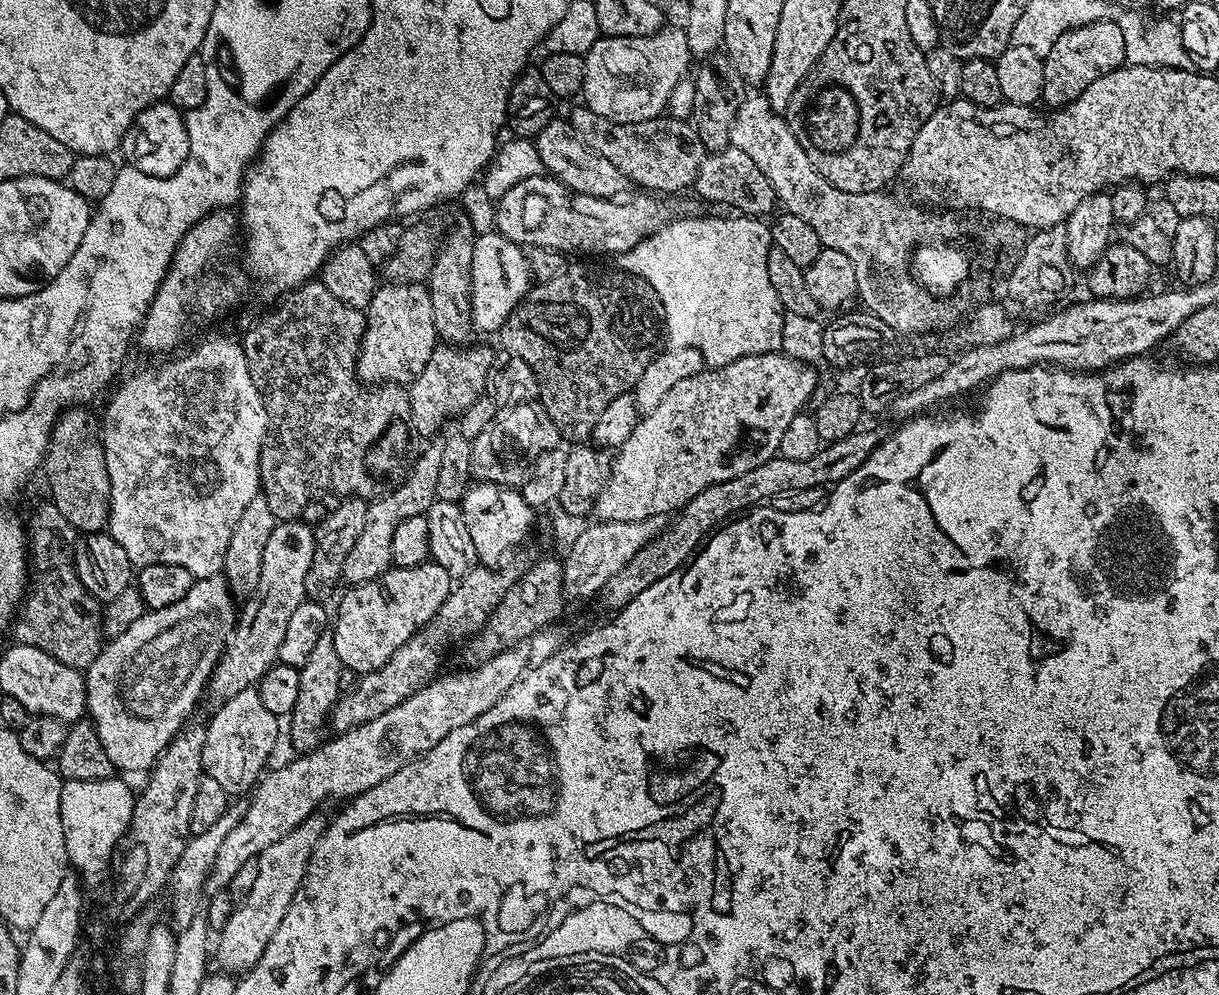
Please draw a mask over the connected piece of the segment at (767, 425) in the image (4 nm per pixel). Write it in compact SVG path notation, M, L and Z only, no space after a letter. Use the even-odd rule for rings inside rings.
M777 350L763 352L757 356L738 358L721 368L703 370L694 374L693 377L682 378L682 382L678 382L678 386L674 386L674 390L670 390L670 394L666 394L662 398L662 402L658 402L658 406L654 406L652 412L641 415L639 422L634 426L634 432L630 434L630 438L626 438L626 442L621 448L615 449L610 460L608 480L605 481L594 501L594 508L596 507L595 519L597 521L609 520L610 522L638 522L640 519L650 518L651 515L667 517L671 514L670 512L674 511L675 513L684 505L690 503L695 496L702 495L707 488L715 484L732 483L732 480L746 474L747 471L754 470L755 467L762 466L767 460L771 460L780 451L782 434L785 433L787 426L790 425L796 415L808 408L808 399L816 392L816 372L814 368L811 363L795 360L794 357L785 356L782 351ZM752 406L758 406L760 414L752 412Z

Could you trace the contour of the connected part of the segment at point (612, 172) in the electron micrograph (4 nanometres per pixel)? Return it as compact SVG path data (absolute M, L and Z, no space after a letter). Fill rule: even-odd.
M557 118L547 124L534 138L539 167L550 177L560 180L564 187L584 197L602 198L616 196L626 187L624 175L610 166L606 158L593 154L585 148L572 130L567 119Z

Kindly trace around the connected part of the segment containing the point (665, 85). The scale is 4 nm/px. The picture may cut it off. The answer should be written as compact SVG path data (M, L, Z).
M661 27L653 36L604 36L588 51L584 57L583 103L594 114L610 118L616 124L637 124L655 120L668 104L672 91L680 84L680 79L688 72L688 63L694 59L688 33L683 27Z

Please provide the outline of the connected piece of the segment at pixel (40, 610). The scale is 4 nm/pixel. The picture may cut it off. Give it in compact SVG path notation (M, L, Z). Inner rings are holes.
M69 567L51 570L50 574L40 576L40 580L36 583L36 592L30 594L32 600L28 600L28 608L24 608L24 616L20 616L20 632L14 637L15 643L34 646L71 668L87 669L102 647L101 601L84 589L82 582L76 576L76 570Z

